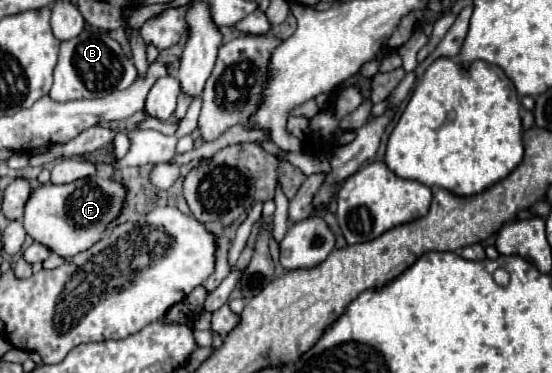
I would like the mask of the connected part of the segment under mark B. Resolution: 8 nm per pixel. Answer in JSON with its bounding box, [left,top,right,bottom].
[49,27,137,103]

